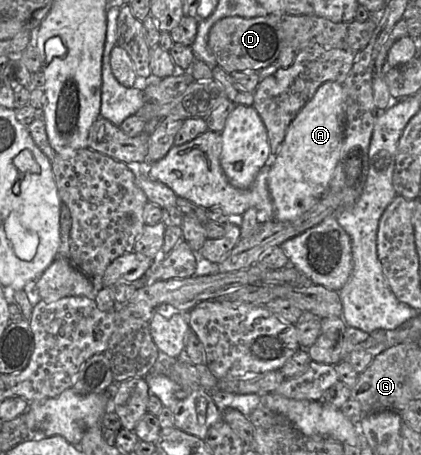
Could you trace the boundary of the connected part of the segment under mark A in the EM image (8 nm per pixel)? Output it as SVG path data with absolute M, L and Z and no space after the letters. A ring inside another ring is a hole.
M328 81L317 89L289 125L267 178L274 205L274 220L291 222L298 219L327 193L340 159L345 110L346 93L343 84Z

